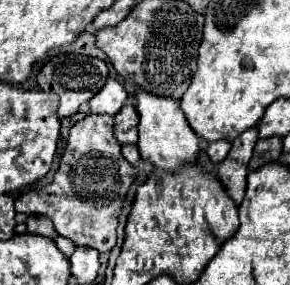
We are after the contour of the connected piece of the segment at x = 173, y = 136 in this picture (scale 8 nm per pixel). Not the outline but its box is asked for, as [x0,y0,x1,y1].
[135,90,199,170]

